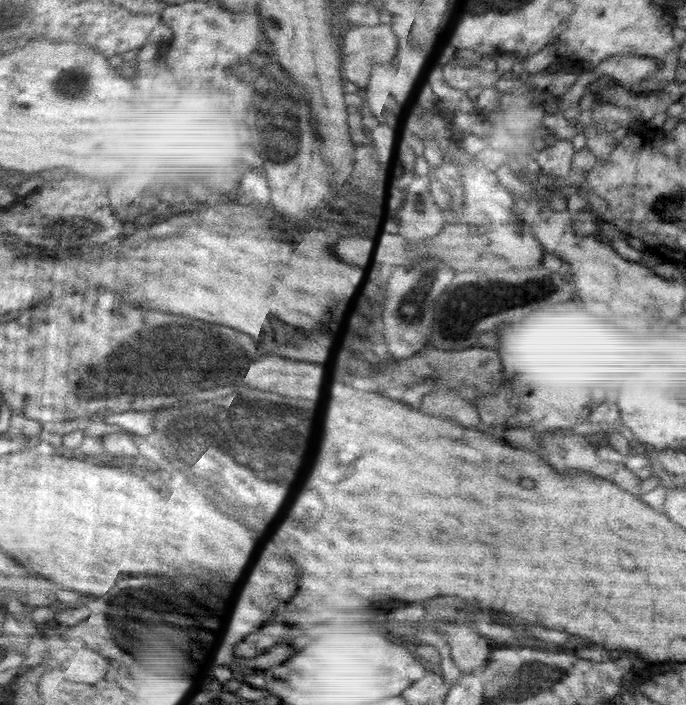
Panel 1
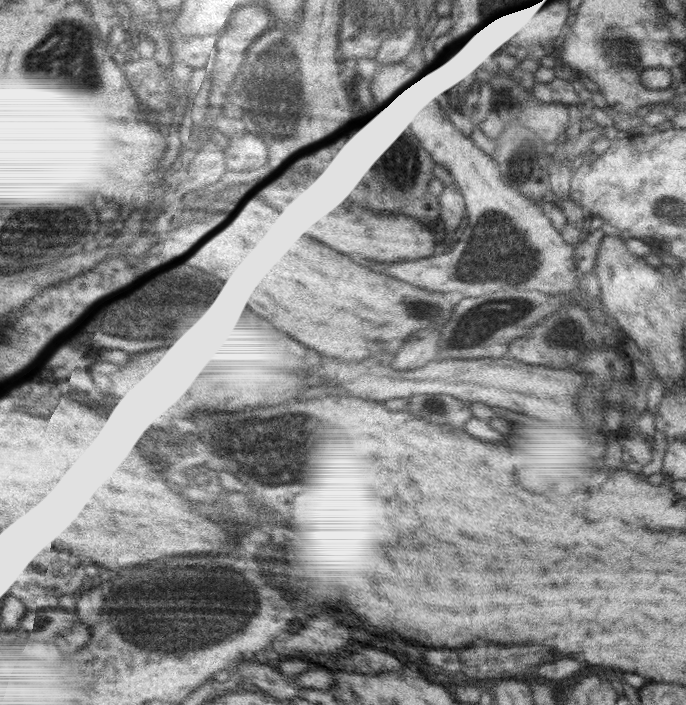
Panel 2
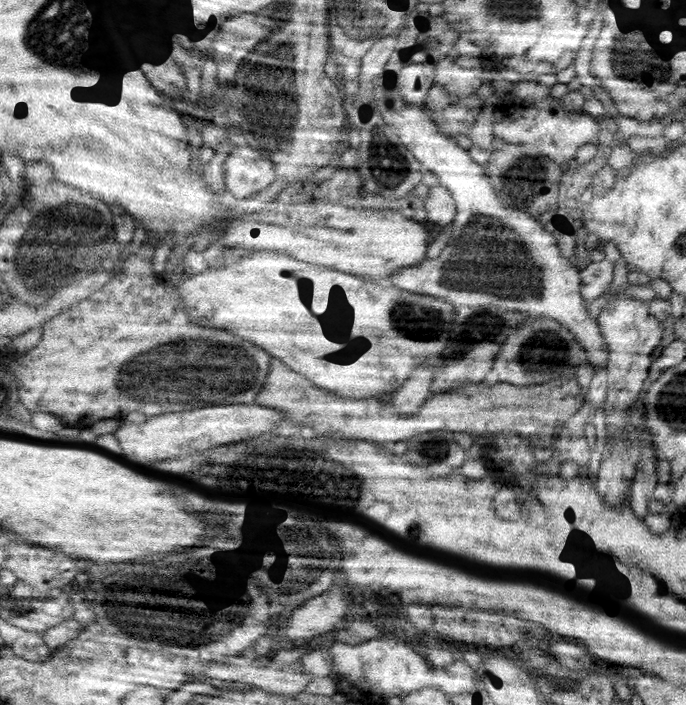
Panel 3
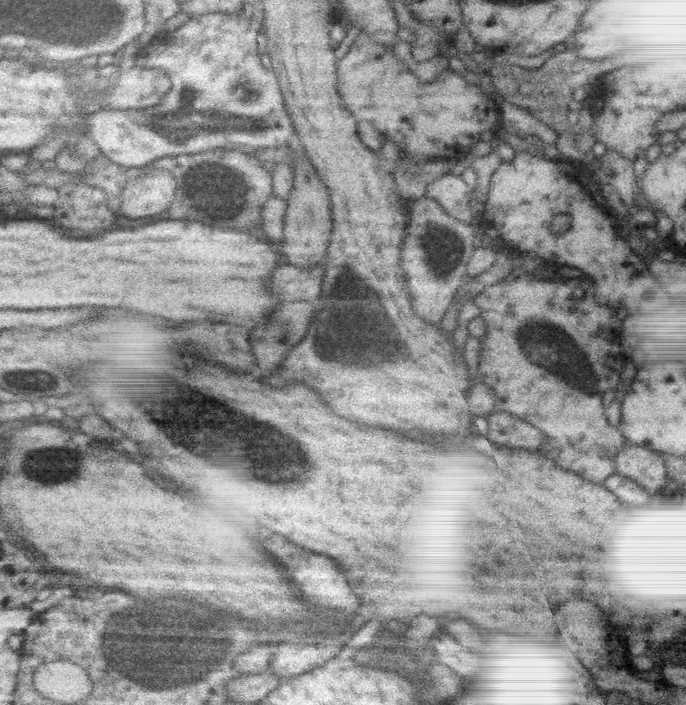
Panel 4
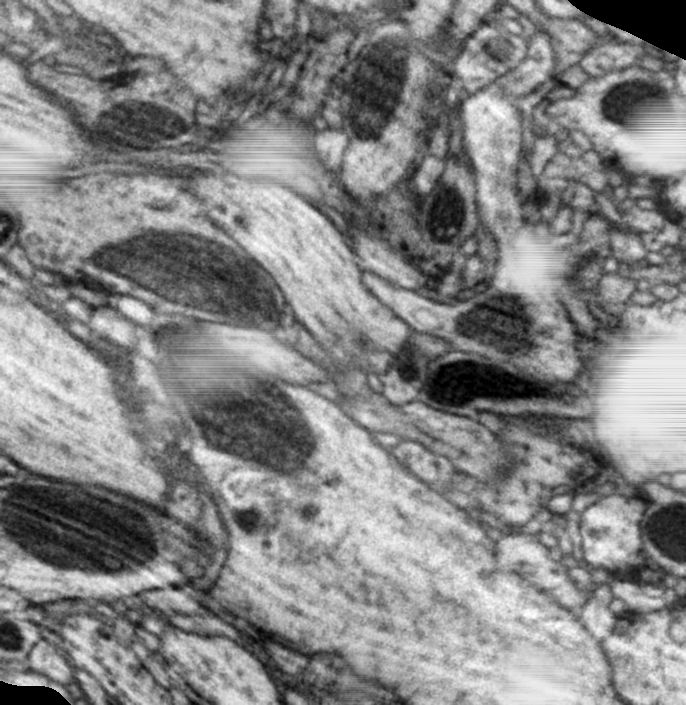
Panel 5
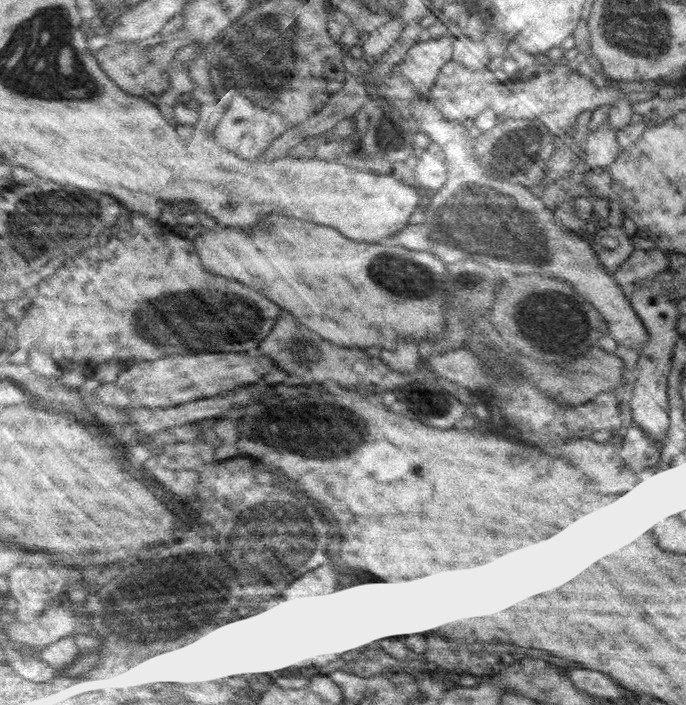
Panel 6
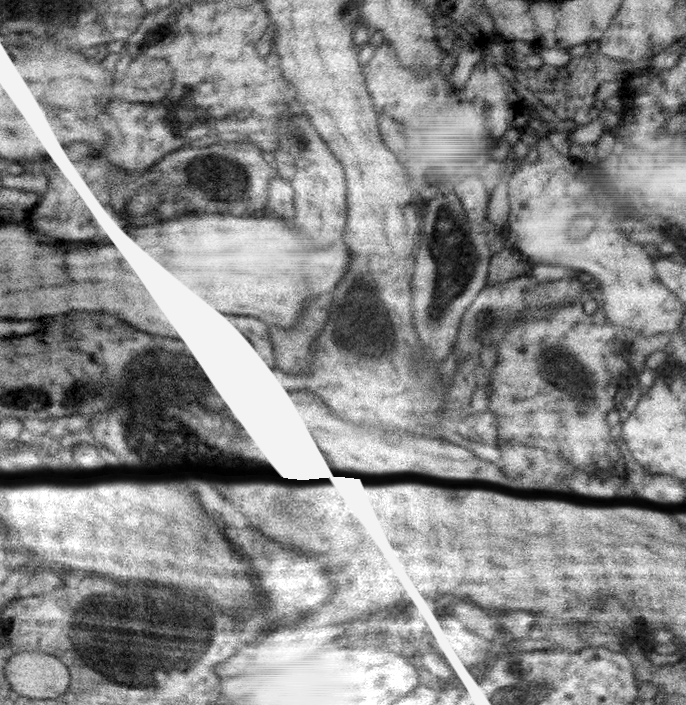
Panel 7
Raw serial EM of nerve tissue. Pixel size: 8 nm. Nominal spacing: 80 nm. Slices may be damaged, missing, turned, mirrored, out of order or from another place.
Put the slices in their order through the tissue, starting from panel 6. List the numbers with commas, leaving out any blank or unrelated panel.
6, 3, 2, 5, 1, 7, 4

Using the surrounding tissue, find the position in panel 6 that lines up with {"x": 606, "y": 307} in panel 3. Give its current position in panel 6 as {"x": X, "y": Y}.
{"x": 627, "y": 278}

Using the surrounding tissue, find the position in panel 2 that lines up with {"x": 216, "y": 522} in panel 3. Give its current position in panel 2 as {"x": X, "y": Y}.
{"x": 221, "y": 529}

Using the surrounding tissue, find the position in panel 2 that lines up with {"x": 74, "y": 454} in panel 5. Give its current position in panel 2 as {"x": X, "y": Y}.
{"x": 145, "y": 534}

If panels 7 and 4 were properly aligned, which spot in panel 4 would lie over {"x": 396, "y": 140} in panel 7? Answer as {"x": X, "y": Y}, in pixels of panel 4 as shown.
{"x": 371, "y": 139}

